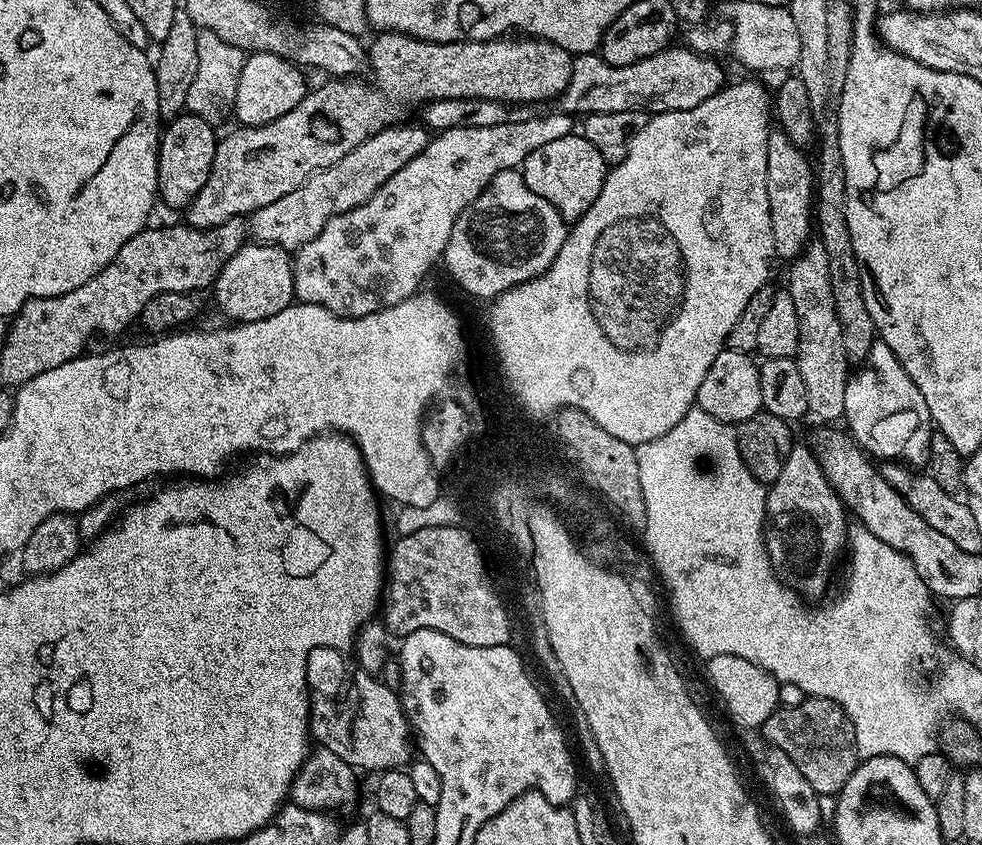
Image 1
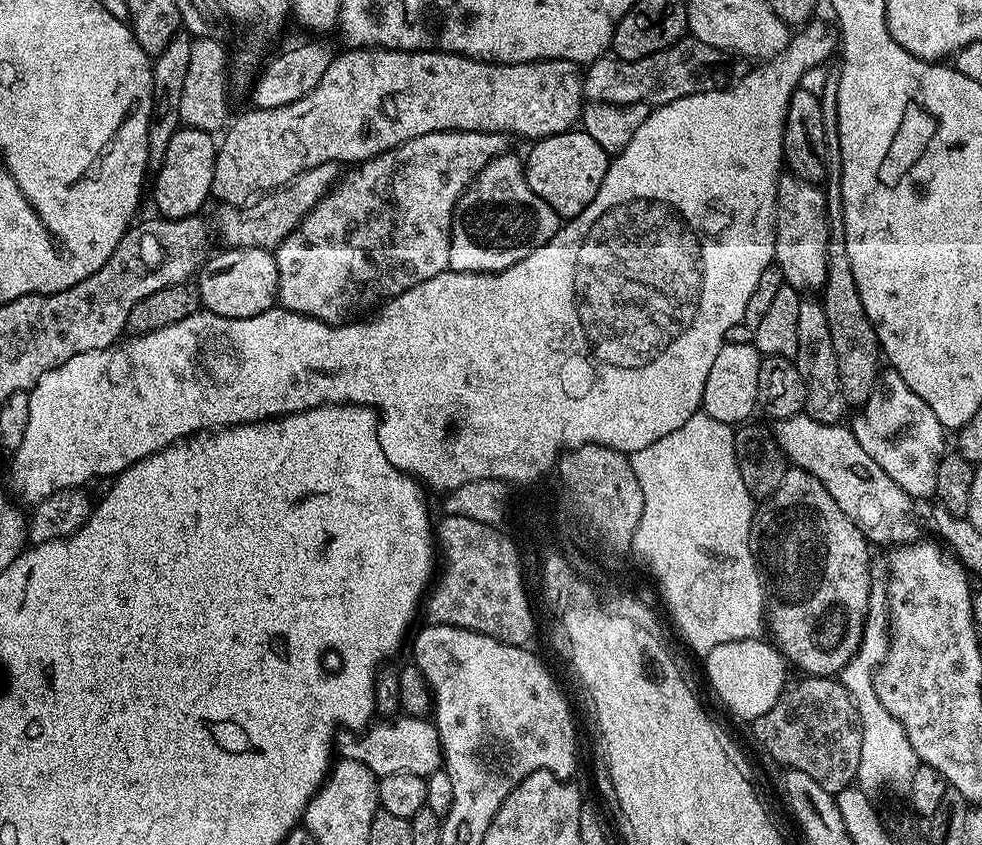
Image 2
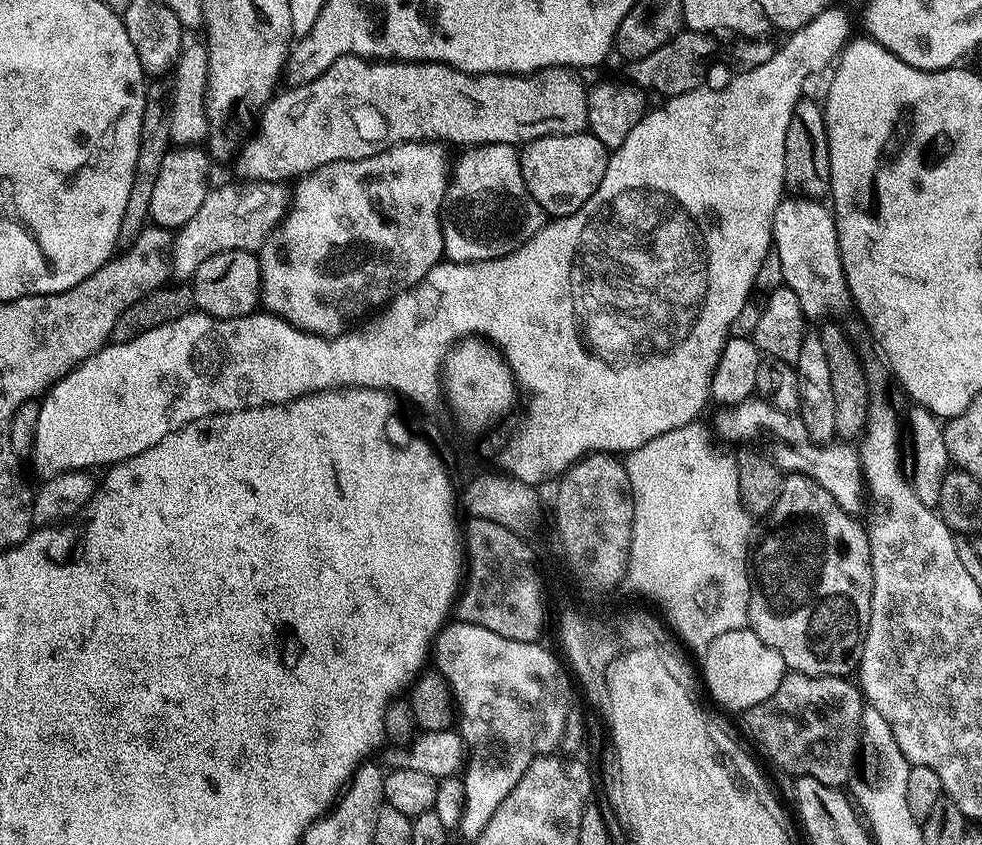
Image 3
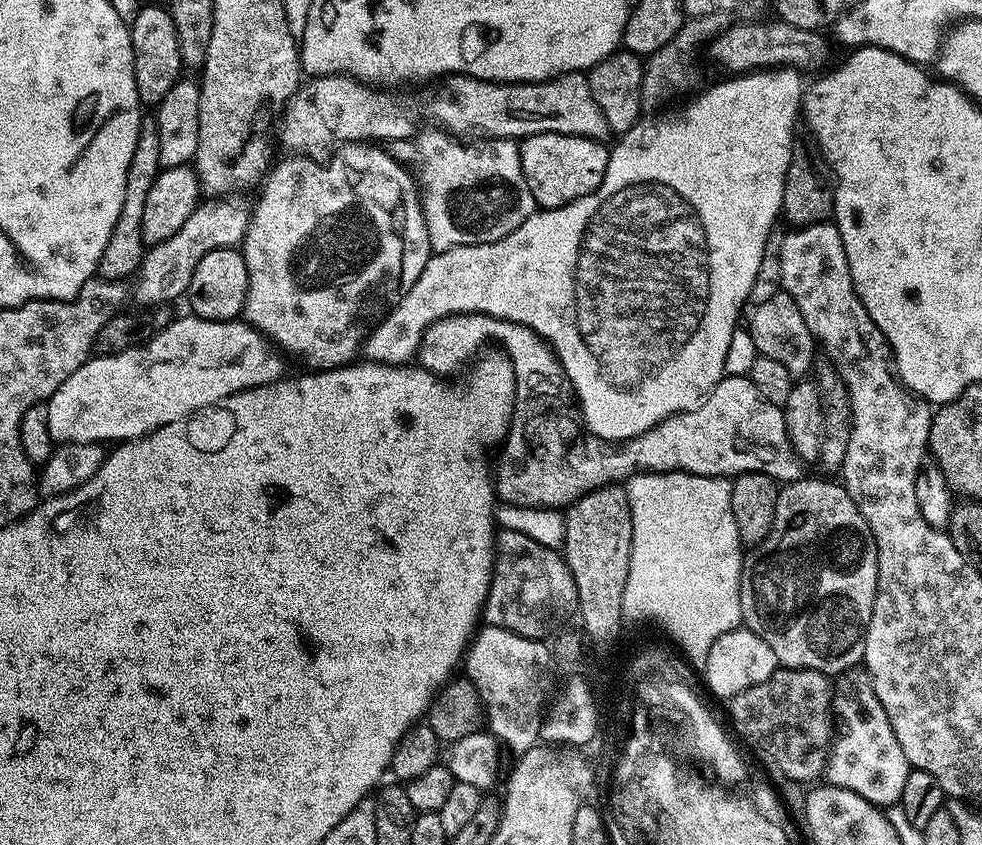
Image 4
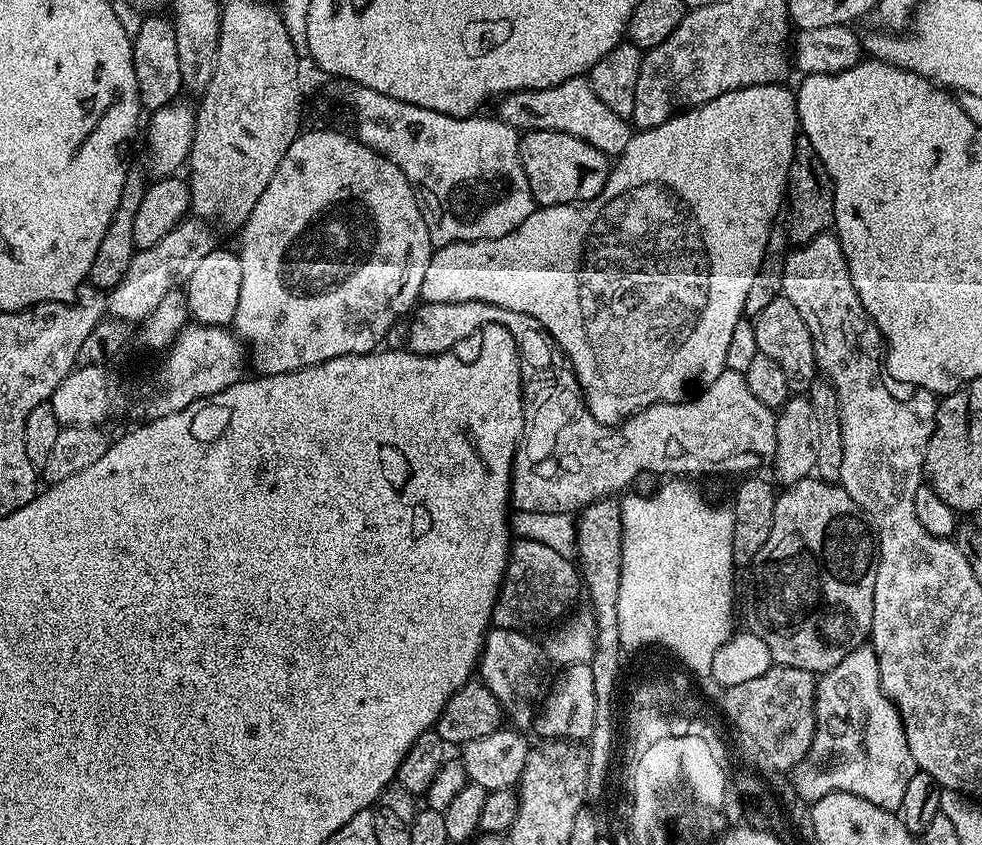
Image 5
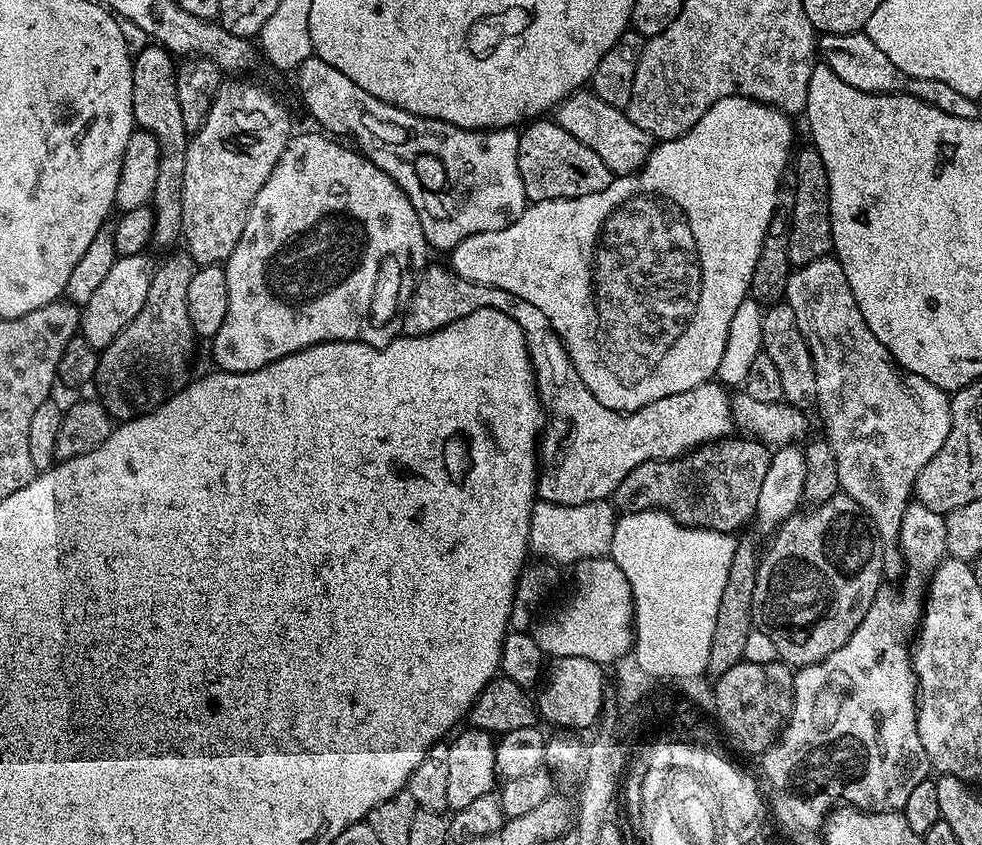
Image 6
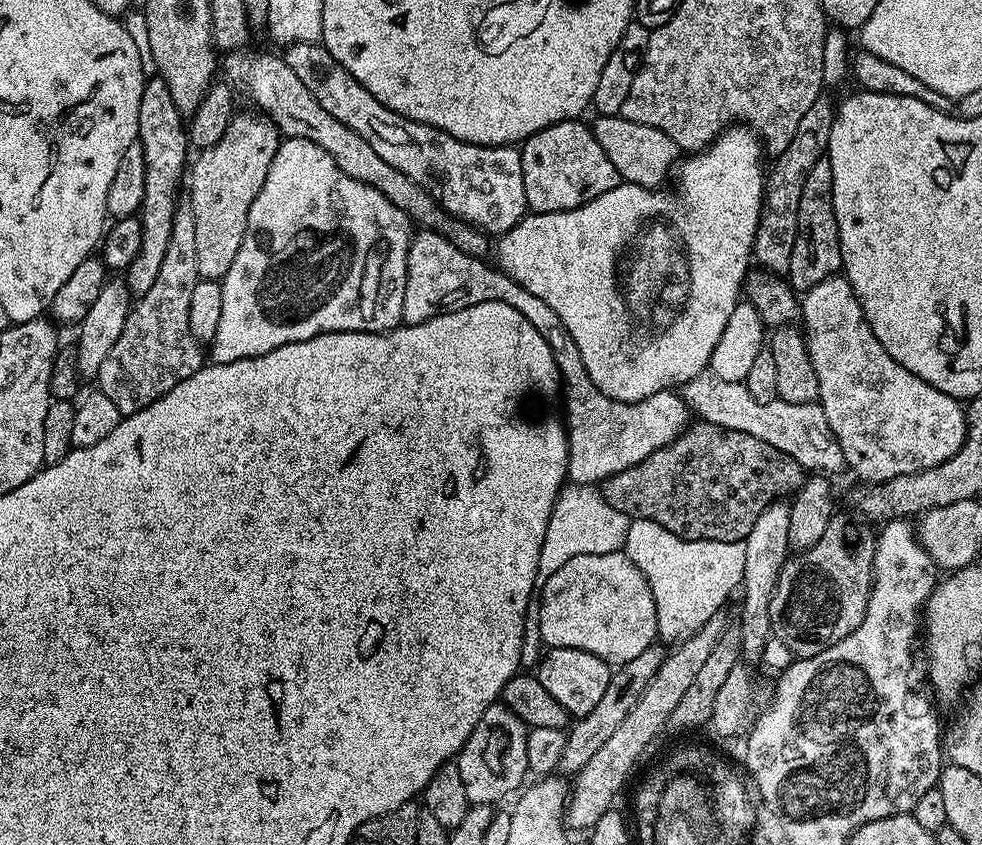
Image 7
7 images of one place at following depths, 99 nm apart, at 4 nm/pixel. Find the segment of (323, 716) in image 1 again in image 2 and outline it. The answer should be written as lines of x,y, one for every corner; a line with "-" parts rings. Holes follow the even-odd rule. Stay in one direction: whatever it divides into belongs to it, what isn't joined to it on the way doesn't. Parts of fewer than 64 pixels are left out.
400,714
379,722
363,729
359,735
352,730
341,731
334,741
335,751
345,760
362,762
377,778
386,774
418,774
426,778
441,771
444,752
431,719
-
356,736
360,737
356,740

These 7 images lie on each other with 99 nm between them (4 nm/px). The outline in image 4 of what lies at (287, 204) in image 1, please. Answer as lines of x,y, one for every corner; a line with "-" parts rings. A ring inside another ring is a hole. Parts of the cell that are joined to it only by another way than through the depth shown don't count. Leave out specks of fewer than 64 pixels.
229,194
219,198
205,199
197,204
194,214
190,214
190,218
186,218
186,222
182,222
182,230
178,230
178,234
170,234
170,238
166,238
166,242
153,244
145,251
144,261
140,263
138,279
135,281
135,283
137,282
136,292
134,288
134,296
140,299
141,305
164,306
172,302
168,300
176,300
179,296
181,299
188,291
190,278
194,278
194,266
198,266
198,262
202,262
202,258
206,258
206,254
210,254
210,250
234,248
243,241
250,219
250,204
247,204
242,197
243,195
240,194

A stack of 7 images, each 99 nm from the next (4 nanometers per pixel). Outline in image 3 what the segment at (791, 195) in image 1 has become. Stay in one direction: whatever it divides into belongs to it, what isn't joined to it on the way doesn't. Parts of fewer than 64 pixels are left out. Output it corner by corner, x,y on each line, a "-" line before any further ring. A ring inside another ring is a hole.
803,198
781,199
778,210
774,210
772,247
778,254
778,262
782,262
783,287
794,290
809,321
840,318
836,316
853,307
840,257
836,217
827,203

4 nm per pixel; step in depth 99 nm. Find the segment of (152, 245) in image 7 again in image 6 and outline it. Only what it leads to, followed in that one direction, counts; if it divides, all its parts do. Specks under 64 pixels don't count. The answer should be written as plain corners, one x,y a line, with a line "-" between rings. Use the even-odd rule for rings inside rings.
150,42
141,52
135,53
132,61
134,118
143,131
152,132
160,142
158,186
154,186
154,194
150,201
156,213
152,244
160,248
168,248
176,243
179,245
184,234
182,190
190,133
186,130
186,122
182,122
182,106
178,104
177,67
172,53
155,42

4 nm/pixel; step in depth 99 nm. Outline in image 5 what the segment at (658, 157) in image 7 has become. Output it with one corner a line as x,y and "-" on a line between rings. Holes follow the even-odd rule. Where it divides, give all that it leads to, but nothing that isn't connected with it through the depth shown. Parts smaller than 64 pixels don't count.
587,75
575,76
549,88
526,88
522,92
510,92
499,101
499,104
499,119
506,121
514,129
524,132
565,132
574,138
582,138
582,142
594,146
594,150
602,150
610,158
619,157
620,153
626,150
626,142
630,135
629,121
623,116
614,114
610,106
603,104
602,98
594,94

